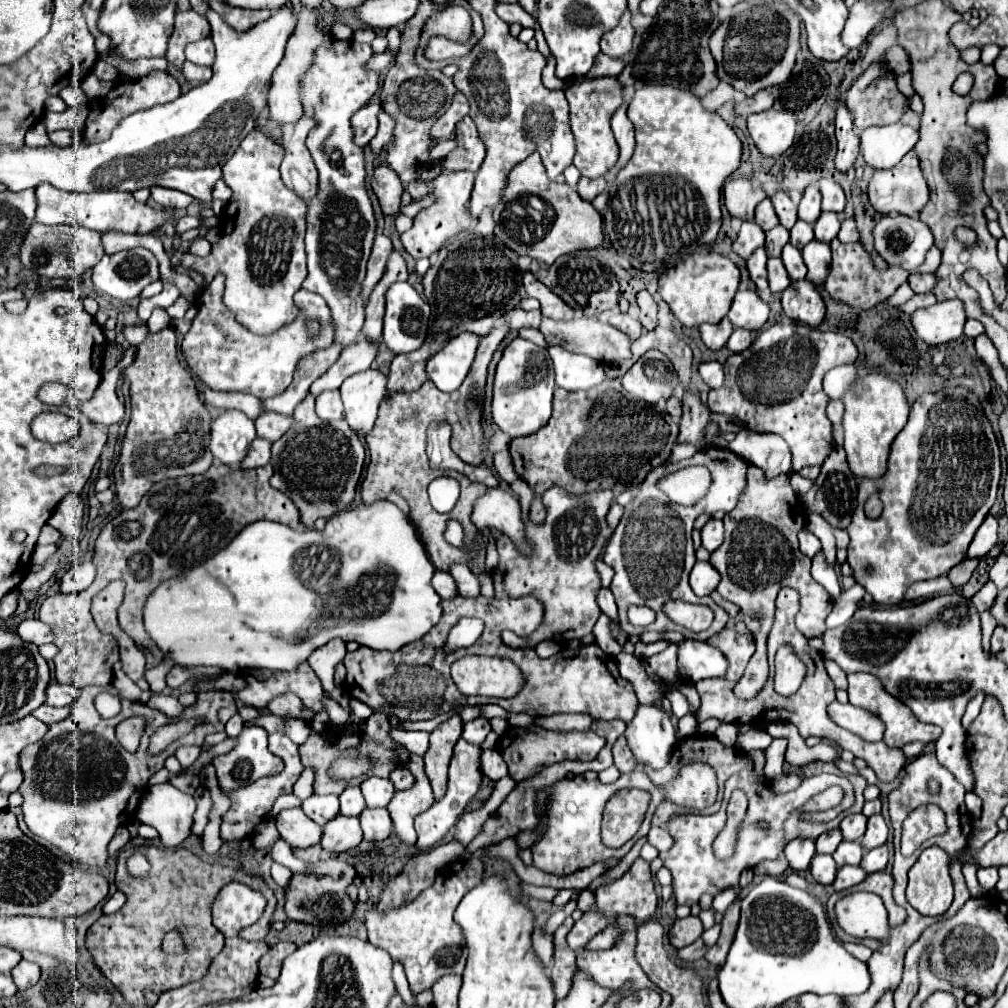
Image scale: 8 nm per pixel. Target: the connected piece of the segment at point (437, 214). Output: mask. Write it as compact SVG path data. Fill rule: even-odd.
M450 172L450 174L440 174L434 180L434 194L436 194L436 204L422 210L416 218L414 218L414 226L400 234L400 240L406 248L406 252L412 258L422 258L422 256L430 256L432 252L436 252L448 238L452 238L454 234L474 228L476 226L476 218L470 218L468 214L468 200L470 200L470 192L472 192L472 184L474 184L474 174L470 172Z

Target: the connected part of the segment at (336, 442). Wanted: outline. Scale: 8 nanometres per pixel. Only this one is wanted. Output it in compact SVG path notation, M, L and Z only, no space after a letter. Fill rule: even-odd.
M308 394L294 410L292 428L272 444L270 464L274 466L270 484L290 496L300 510L302 524L314 528L318 518L334 516L354 500L364 466L364 446L344 420L322 422L314 412L314 398Z

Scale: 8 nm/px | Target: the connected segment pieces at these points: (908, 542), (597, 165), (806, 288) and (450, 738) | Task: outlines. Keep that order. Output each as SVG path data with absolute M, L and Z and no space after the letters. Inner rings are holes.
M942 388L938 392L926 392L922 394L914 404L912 404L912 410L910 410L910 418L908 418L908 424L902 428L902 432L896 436L896 440L892 442L892 450L890 450L890 458L888 458L888 464L890 464L890 472L886 470L884 476L880 478L862 478L860 480L860 486L858 486L858 506L852 514L852 522L848 526L848 534L850 534L850 544L848 544L848 564L850 568L854 570L854 580L858 584L862 584L866 588L866 592L872 594L874 602L879 605L896 606L904 600L904 594L908 590L910 584L914 582L920 582L920 580L930 580L930 578L938 578L942 574L946 574L950 568L954 568L958 562L962 562L966 558L966 550L976 534L976 530L980 528L980 524L984 522L986 514L990 512L994 500L996 500L996 492L998 492L998 482L1000 482L1000 450L998 450L998 440L992 432L992 424L990 420L986 418L984 414L984 408L982 408L982 402L980 398L968 390L968 388ZM878 492L880 498L882 498L882 504L884 504L884 510L880 514L880 518L876 520L870 520L866 518L864 514L864 502L868 500L870 494ZM866 568L872 568L872 574L866 574Z
M586 78L580 84L570 84L566 88L566 100L570 104L570 128L576 140L574 166L586 178L604 176L618 160L618 144L610 130L612 114L626 102L624 86L618 78Z
M806 278L792 282L786 292L782 292L782 308L788 318L808 326L818 326L826 310L818 286Z
M460 716L448 718L430 734L430 748L424 754L424 764L426 764L426 776L432 784L436 798L442 798L442 794L446 792L448 762L450 762L454 744L458 742L460 734L462 734Z

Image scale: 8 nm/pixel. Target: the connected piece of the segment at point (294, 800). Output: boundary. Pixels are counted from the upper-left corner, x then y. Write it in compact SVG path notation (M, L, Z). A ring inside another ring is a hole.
M288 794L288 796L280 796L276 802L274 802L274 810L272 814L276 816L282 808L294 808L294 806L300 806L302 800L296 796L296 794Z

